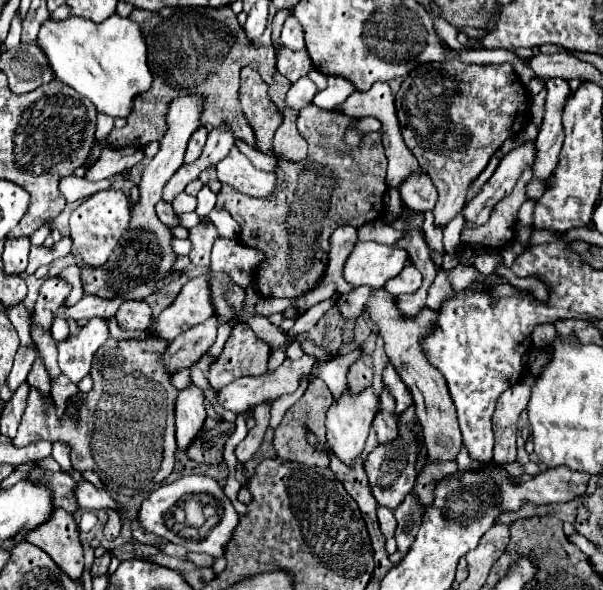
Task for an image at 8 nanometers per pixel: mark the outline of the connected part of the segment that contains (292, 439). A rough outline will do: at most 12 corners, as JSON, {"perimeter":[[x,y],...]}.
{"perimeter":[[310,380],[304,396],[274,432],[278,458],[306,466],[330,466],[326,412],[332,392]]}

